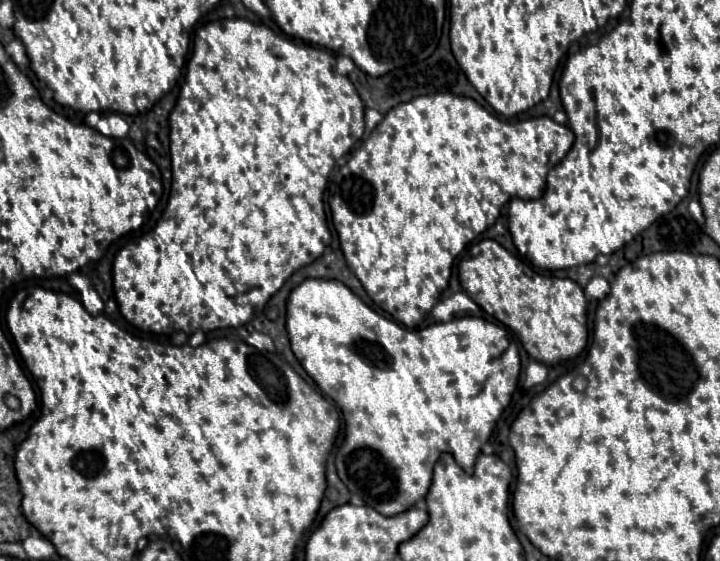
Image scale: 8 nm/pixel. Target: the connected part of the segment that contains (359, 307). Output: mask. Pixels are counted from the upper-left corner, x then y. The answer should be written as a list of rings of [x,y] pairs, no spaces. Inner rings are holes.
[[[307,279],[301,285],[297,285],[287,301],[287,333],[291,339],[291,349],[295,353],[295,357],[301,361],[301,365],[305,367],[305,371],[311,375],[311,379],[319,385],[319,389],[323,393],[327,393],[341,409],[343,417],[345,417],[345,443],[339,447],[337,455],[335,455],[335,465],[337,465],[337,473],[341,477],[341,481],[347,485],[347,489],[355,495],[359,495],[367,505],[371,505],[373,509],[379,509],[379,513],[383,513],[385,517],[393,517],[399,515],[411,507],[415,507],[417,501],[425,499],[427,489],[431,487],[431,477],[433,477],[433,467],[437,463],[437,459],[443,453],[449,453],[455,457],[455,461],[463,467],[465,473],[473,473],[473,465],[475,465],[475,457],[481,453],[481,447],[489,441],[492,436],[495,423],[499,421],[501,413],[505,411],[505,407],[511,401],[511,395],[517,387],[519,381],[519,373],[521,373],[521,363],[519,363],[519,355],[517,349],[509,351],[509,347],[515,341],[515,337],[511,335],[511,331],[507,331],[505,327],[491,323],[487,319],[481,317],[463,317],[463,319],[453,319],[449,323],[435,323],[429,325],[425,329],[403,329],[399,327],[399,323],[385,319],[381,315],[377,315],[373,309],[369,309],[349,287],[345,287],[341,281],[325,281],[325,279]]]

